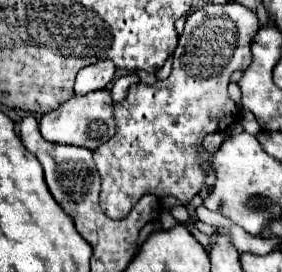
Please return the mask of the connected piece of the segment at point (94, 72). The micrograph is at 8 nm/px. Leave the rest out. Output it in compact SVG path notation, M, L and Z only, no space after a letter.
M101 60L97 64L85 66L79 70L75 80L75 96L85 96L87 92L103 90L115 76L115 66L109 60Z

